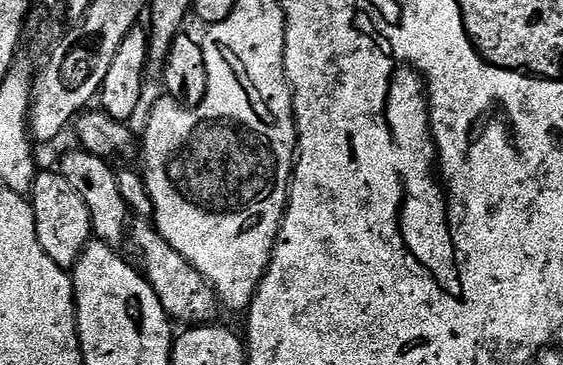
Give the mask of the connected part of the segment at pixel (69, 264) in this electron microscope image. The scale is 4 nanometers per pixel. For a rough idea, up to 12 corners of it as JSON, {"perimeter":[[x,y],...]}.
{"perimeter":[[58,171],[29,200],[45,255],[72,270],[92,240],[87,204]]}

